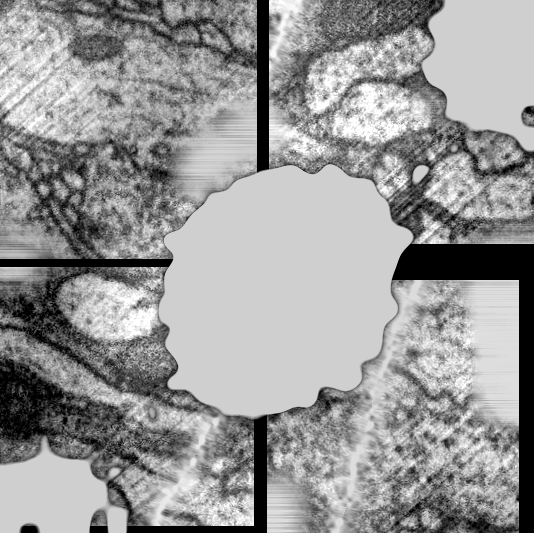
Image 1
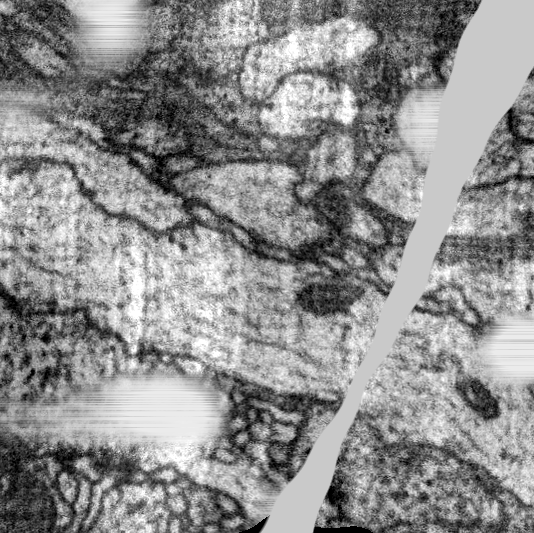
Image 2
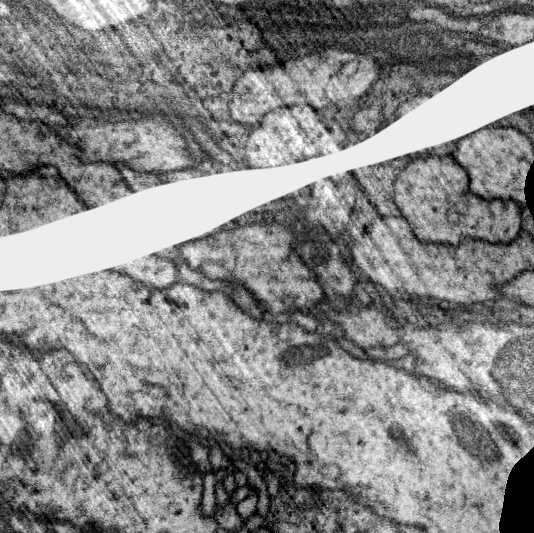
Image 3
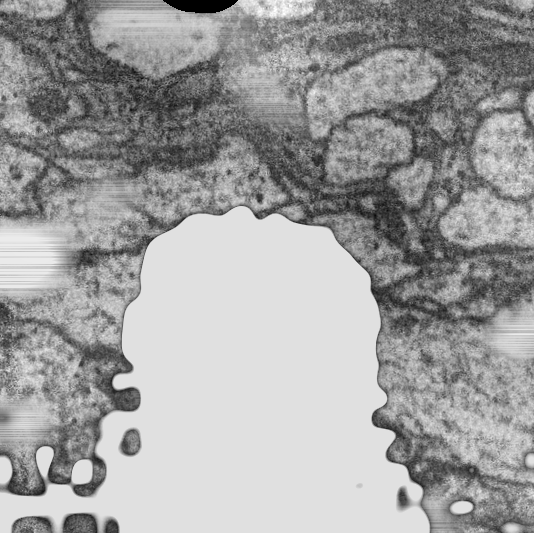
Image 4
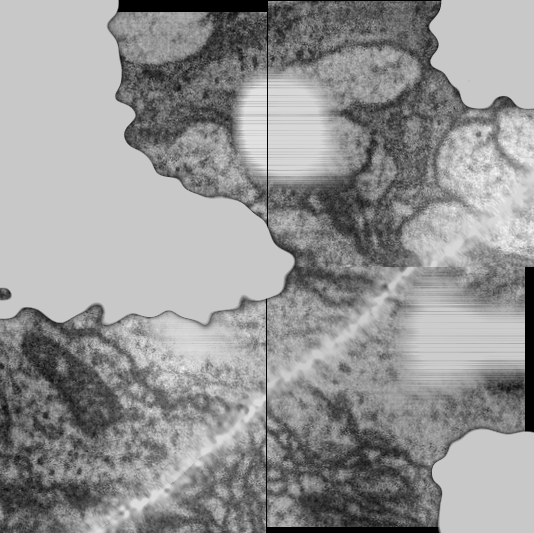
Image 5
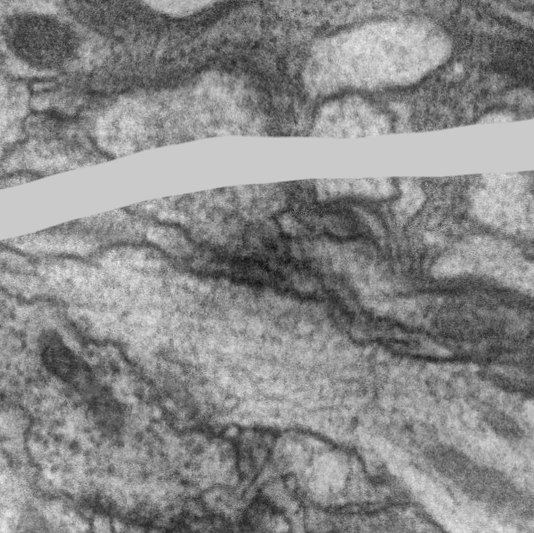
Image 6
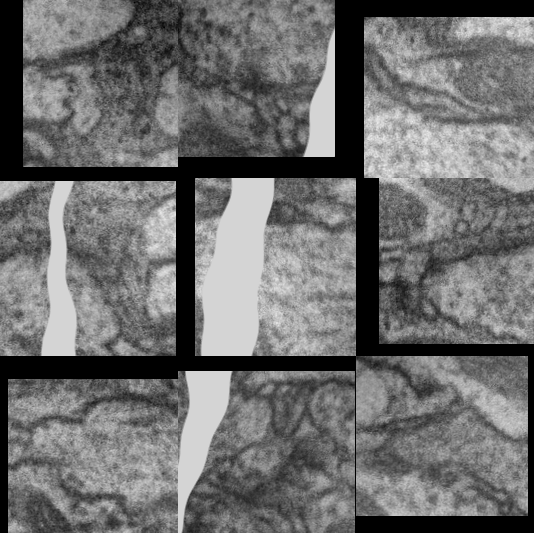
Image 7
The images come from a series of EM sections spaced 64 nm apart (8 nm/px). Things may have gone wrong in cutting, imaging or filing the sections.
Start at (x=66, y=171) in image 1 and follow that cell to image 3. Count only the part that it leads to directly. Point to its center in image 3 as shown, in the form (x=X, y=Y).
(x=248, y=506)

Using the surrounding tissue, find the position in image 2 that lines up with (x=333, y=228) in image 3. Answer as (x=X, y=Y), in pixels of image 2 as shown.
(x=345, y=170)

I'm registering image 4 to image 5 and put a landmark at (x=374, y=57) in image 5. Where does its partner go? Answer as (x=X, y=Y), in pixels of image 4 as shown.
(x=403, y=55)

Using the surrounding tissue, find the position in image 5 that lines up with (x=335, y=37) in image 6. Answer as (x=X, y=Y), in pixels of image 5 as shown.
(x=310, y=62)

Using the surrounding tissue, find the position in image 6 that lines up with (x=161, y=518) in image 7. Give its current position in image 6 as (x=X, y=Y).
(x=156, y=371)

